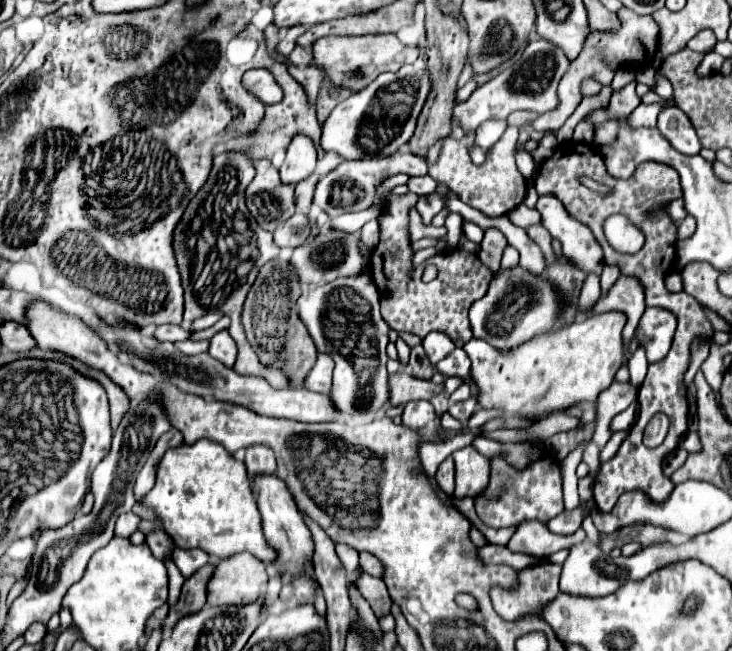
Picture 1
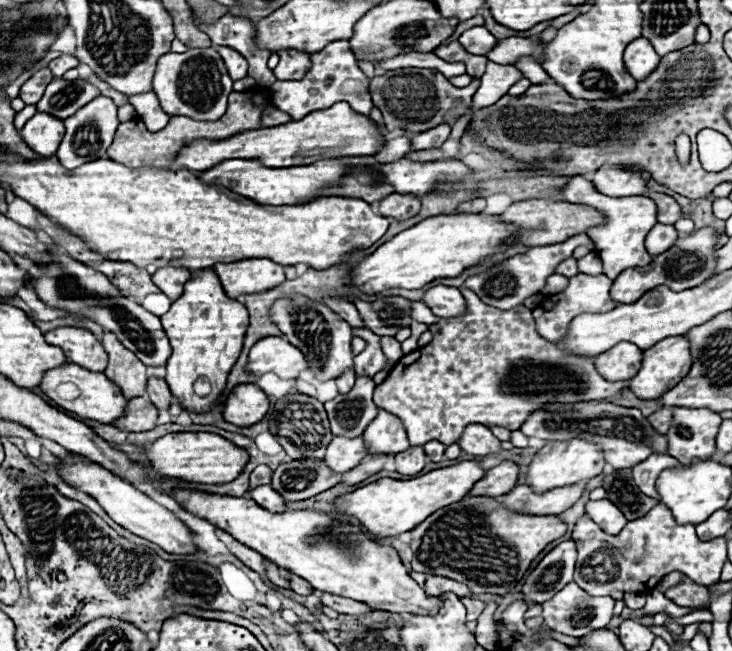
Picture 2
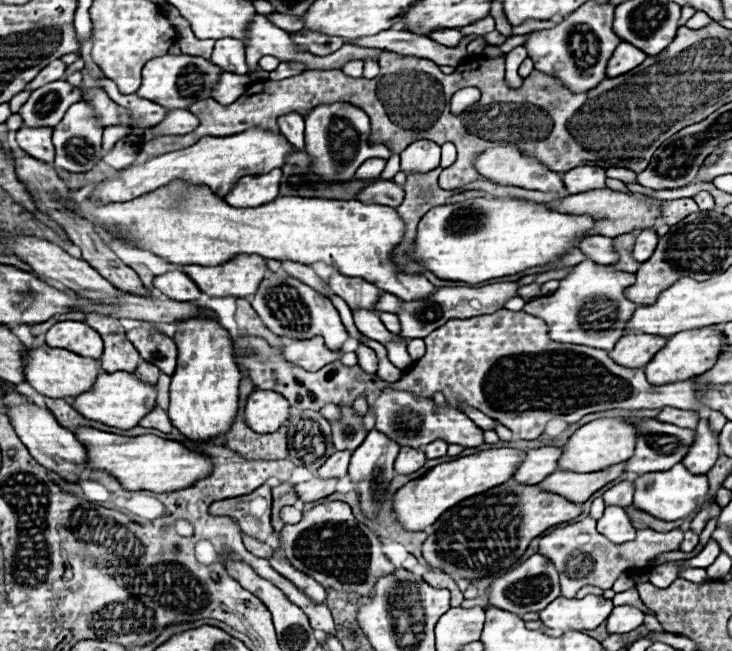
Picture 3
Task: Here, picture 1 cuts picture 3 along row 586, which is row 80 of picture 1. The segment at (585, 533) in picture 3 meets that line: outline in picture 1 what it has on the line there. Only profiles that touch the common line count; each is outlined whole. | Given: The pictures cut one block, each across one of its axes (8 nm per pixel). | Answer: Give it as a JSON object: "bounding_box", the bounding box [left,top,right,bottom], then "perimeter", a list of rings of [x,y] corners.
{"bounding_box":[534,8,658,132],"perimeter":[[[622,8],[618,12],[618,18],[622,22],[620,30],[616,30],[616,32],[592,32],[590,34],[590,38],[586,40],[584,50],[580,52],[578,60],[574,60],[570,64],[568,72],[560,80],[560,86],[558,86],[560,104],[558,104],[558,108],[552,110],[552,112],[540,114],[534,120],[534,128],[536,130],[554,130],[556,132],[566,122],[566,118],[576,110],[576,106],[582,100],[580,84],[582,84],[582,80],[586,76],[592,76],[592,78],[600,80],[602,84],[610,84],[612,78],[614,78],[614,72],[616,72],[616,70],[610,68],[610,64],[624,66],[626,62],[634,60],[634,66],[636,66],[636,64],[642,64],[642,60],[644,60],[644,66],[646,66],[648,60],[654,56],[656,46],[658,46],[658,24],[652,20],[652,16],[638,16],[638,14],[630,12],[628,8]]]}

